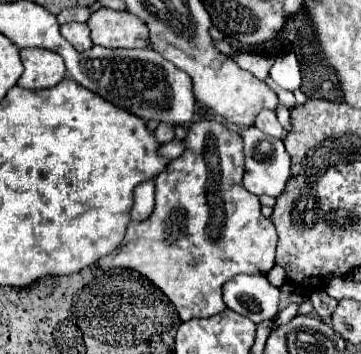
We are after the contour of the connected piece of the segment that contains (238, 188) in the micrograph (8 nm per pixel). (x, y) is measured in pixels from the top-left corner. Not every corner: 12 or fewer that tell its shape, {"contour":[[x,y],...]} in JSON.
{"contour":[[188,129],[108,271],[148,277],[182,321],[274,267],[276,229],[242,187],[242,137]]}

